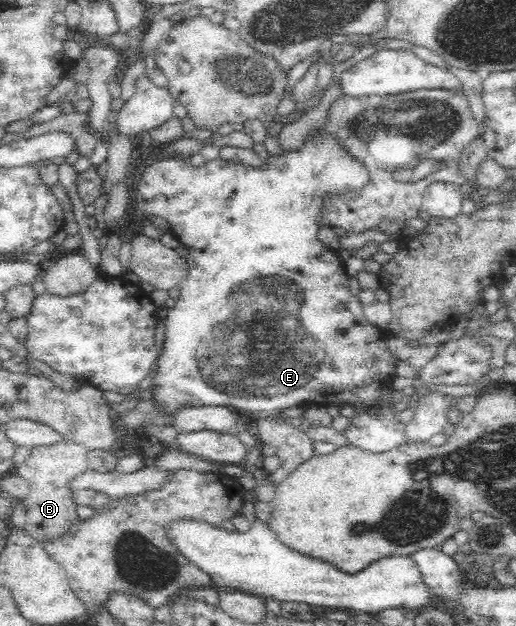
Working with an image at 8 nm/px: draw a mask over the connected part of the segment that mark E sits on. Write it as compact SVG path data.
M312 135L309 136L303 150L299 150L299 152L283 150L283 153L279 155L269 154L264 163L266 167L259 168L217 158L205 161L199 166L193 166L186 159L165 158L148 161L148 166L143 168L140 176L133 181L132 195L135 200L133 216L139 220L145 219L145 221L151 220L151 218L163 218L169 224L169 232L189 250L189 256L186 258L188 271L179 285L179 298L170 303L170 309L163 319L165 324L163 348L157 357L157 366L155 366L153 384L151 384L151 401L155 403L155 411L175 416L182 409L199 409L205 406L233 407L253 421L271 420L290 424L290 418L285 416L286 411L299 407L303 402L318 402L325 407L329 407L331 404L340 408L347 406L357 409L355 415L349 418L350 426L344 432L340 432L349 445L371 453L385 453L398 448L405 442L406 425L398 422L397 414L393 412L392 406L388 406L383 395L386 395L387 390L392 388L391 380L400 360L390 353L383 344L386 340L385 335L365 318L364 305L349 289L349 276L338 252L327 249L316 237L321 220L322 198L329 193L342 193L365 186L368 181L367 171L358 162L352 160L332 138L316 140L316 138L312 138Z

